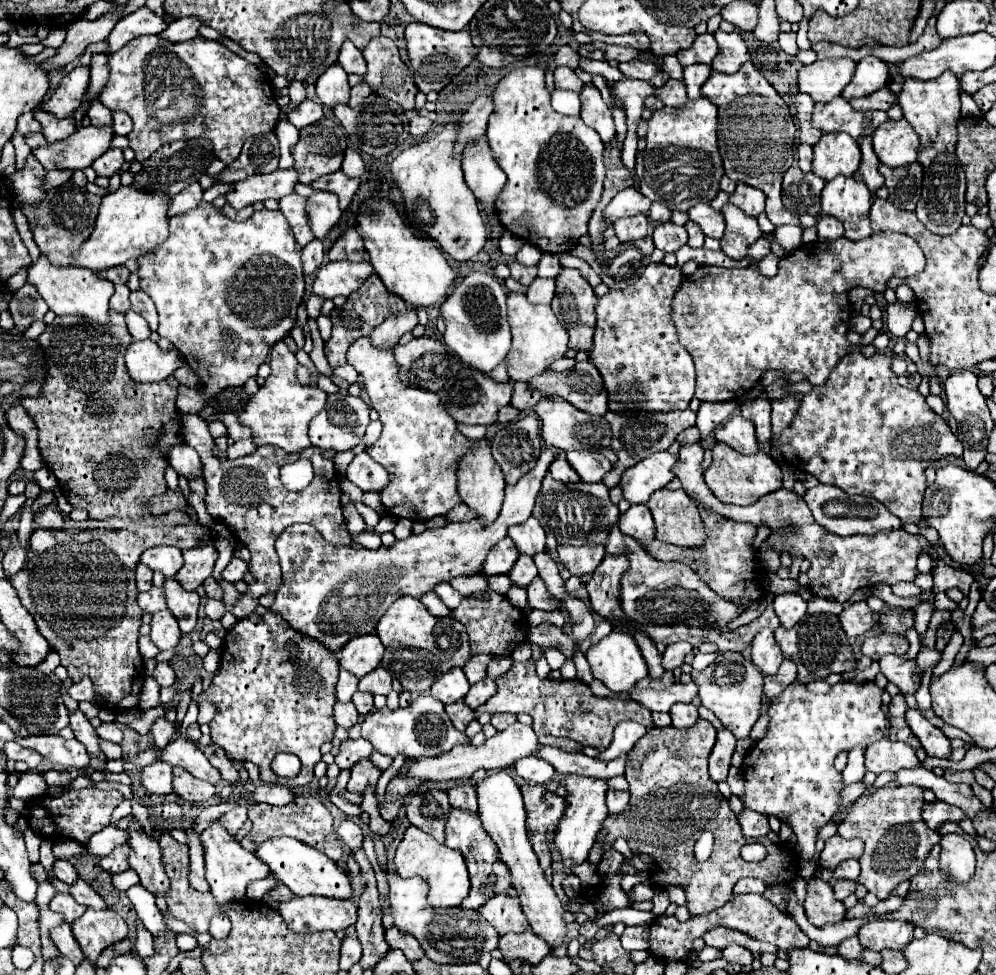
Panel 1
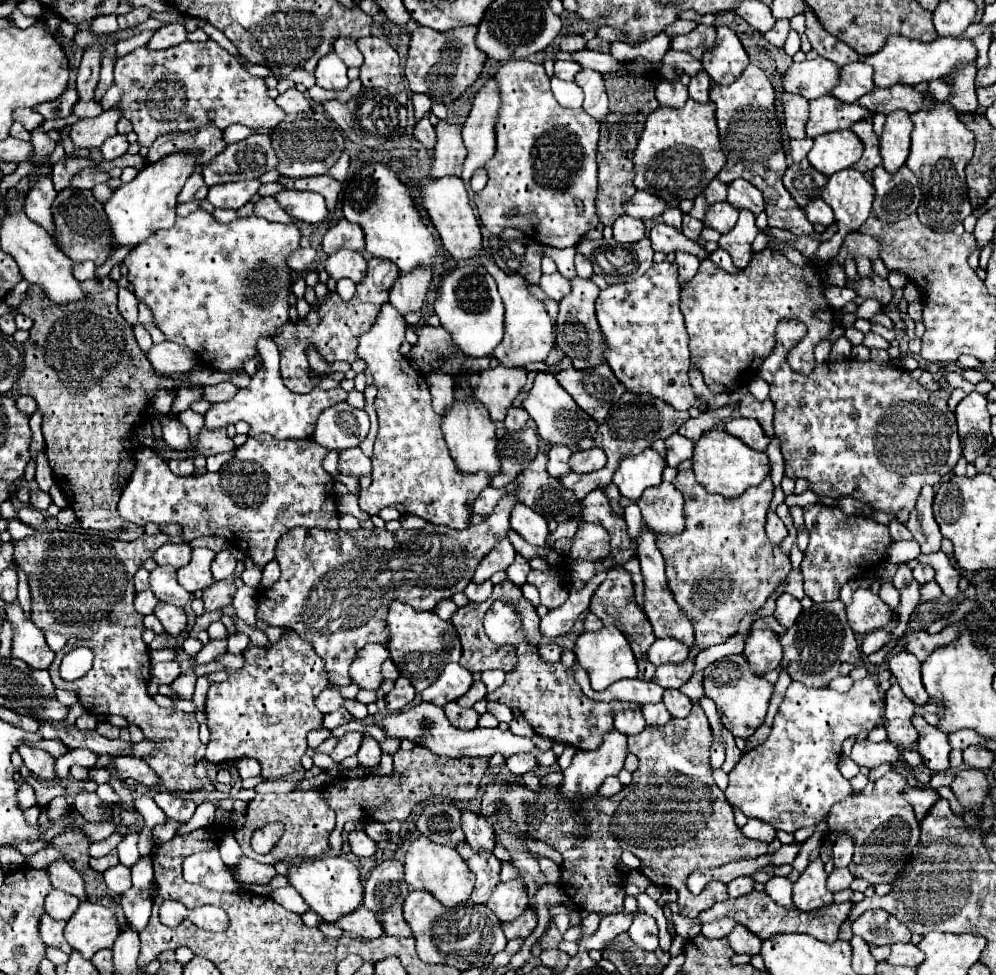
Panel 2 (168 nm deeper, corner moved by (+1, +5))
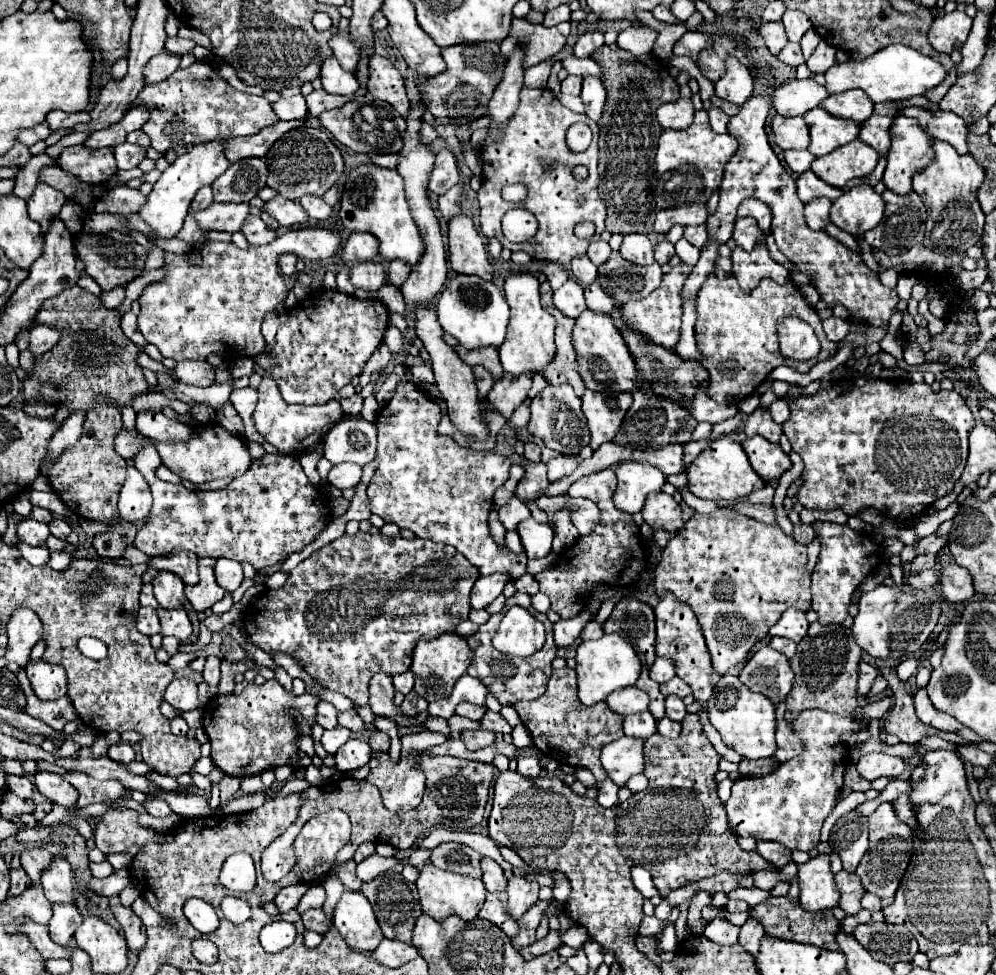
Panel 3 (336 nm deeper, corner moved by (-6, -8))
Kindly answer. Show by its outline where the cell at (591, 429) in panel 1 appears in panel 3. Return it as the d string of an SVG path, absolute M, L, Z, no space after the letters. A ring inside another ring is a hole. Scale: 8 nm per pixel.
M548 384L530 404L532 418L528 422L528 432L544 440L544 444L562 454L578 454L590 444L590 430L580 408L580 398L568 384Z

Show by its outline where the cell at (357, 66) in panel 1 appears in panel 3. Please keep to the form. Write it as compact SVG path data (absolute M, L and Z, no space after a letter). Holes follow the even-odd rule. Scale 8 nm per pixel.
M342 17L340 24L338 24L340 34L334 36L328 44L330 44L330 48L334 50L334 56L338 58L340 66L342 66L344 70L348 70L348 72L354 72L356 66L358 66L360 56L358 56L358 48L348 40L349 26L350 20Z

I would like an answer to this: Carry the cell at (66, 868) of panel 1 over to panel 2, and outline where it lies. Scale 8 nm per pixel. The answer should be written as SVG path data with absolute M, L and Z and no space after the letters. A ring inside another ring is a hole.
M45 847L45 849L37 851L37 853L33 853L31 857L27 857L25 863L29 867L33 867L33 869L47 869L47 865L51 865L51 861L55 861L59 857L61 857L61 853L55 847Z

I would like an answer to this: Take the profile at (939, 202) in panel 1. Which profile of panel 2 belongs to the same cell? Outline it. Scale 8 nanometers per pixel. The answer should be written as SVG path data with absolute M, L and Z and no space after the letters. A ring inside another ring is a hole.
M927 99L925 103L927 105L933 103L933 109L931 111L923 109L911 115L915 129L911 135L911 153L905 165L915 173L915 177L921 183L923 199L917 209L919 221L931 231L943 233L943 231L953 231L955 225L963 223L965 217L973 213L973 207L967 197L965 167L973 157L975 137L957 119L957 113L949 103L939 103L935 99Z

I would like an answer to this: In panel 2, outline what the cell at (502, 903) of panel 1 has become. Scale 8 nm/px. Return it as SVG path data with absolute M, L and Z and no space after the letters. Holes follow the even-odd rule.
M519 877L509 879L505 883L499 883L495 887L487 907L491 911L495 911L495 915L501 921L513 921L515 917L519 917L527 909L527 887L525 887L525 883Z

